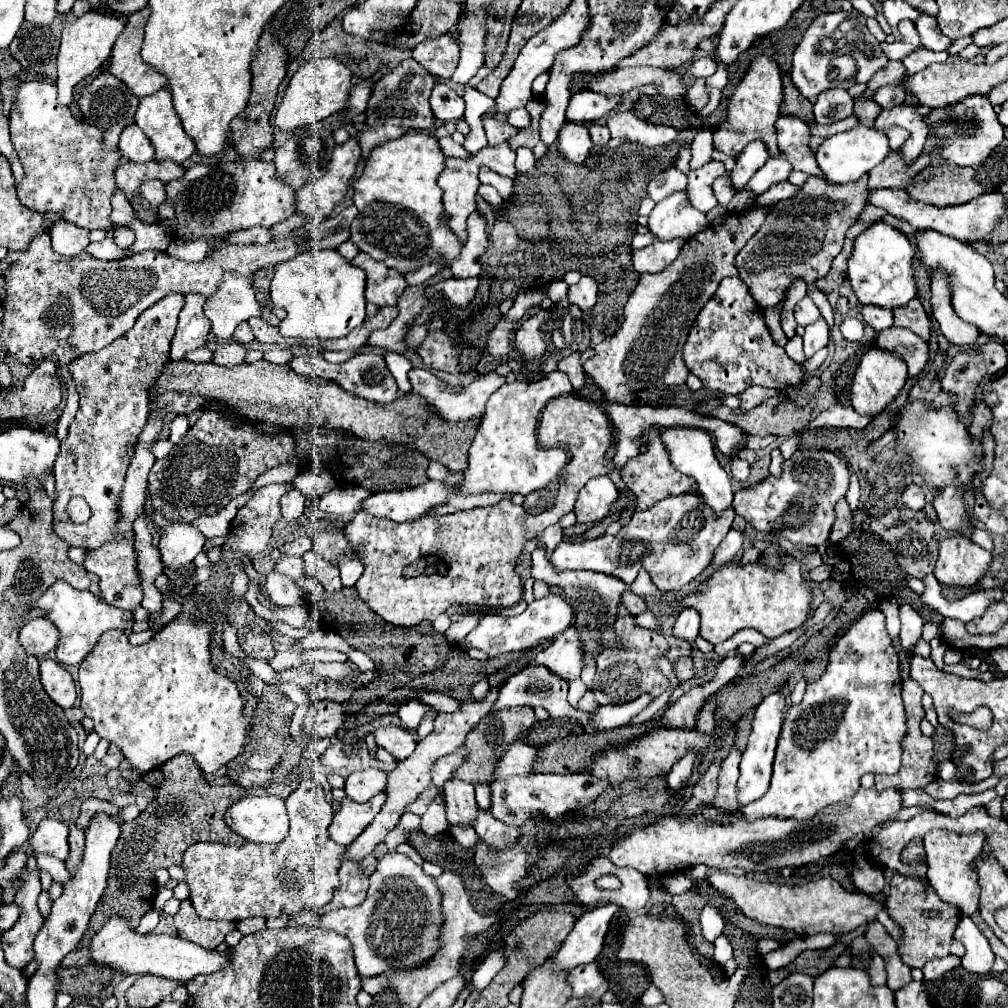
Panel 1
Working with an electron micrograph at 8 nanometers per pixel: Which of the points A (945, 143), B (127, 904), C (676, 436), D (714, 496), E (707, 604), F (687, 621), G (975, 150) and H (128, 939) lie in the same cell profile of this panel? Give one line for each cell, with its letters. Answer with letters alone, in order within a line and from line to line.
A G
B
C D
E
F
H

